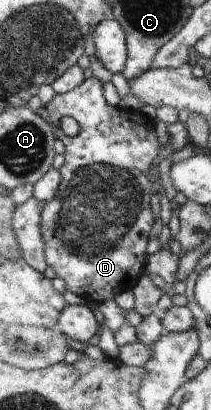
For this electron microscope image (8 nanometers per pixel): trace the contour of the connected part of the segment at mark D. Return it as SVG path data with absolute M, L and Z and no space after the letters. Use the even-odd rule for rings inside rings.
M91 76L70 92L55 94L43 105L59 141L64 145L64 162L58 168L59 187L55 197L44 203L42 208L44 263L63 281L67 291L79 295L88 304L97 305L113 299L121 291L133 289L137 279L144 275L145 245L154 221L149 209L153 187L146 173L159 149L152 119L141 111L108 105L101 95L101 86L102 83ZM61 117L75 119L79 125L77 135L67 137L63 134L59 128Z

